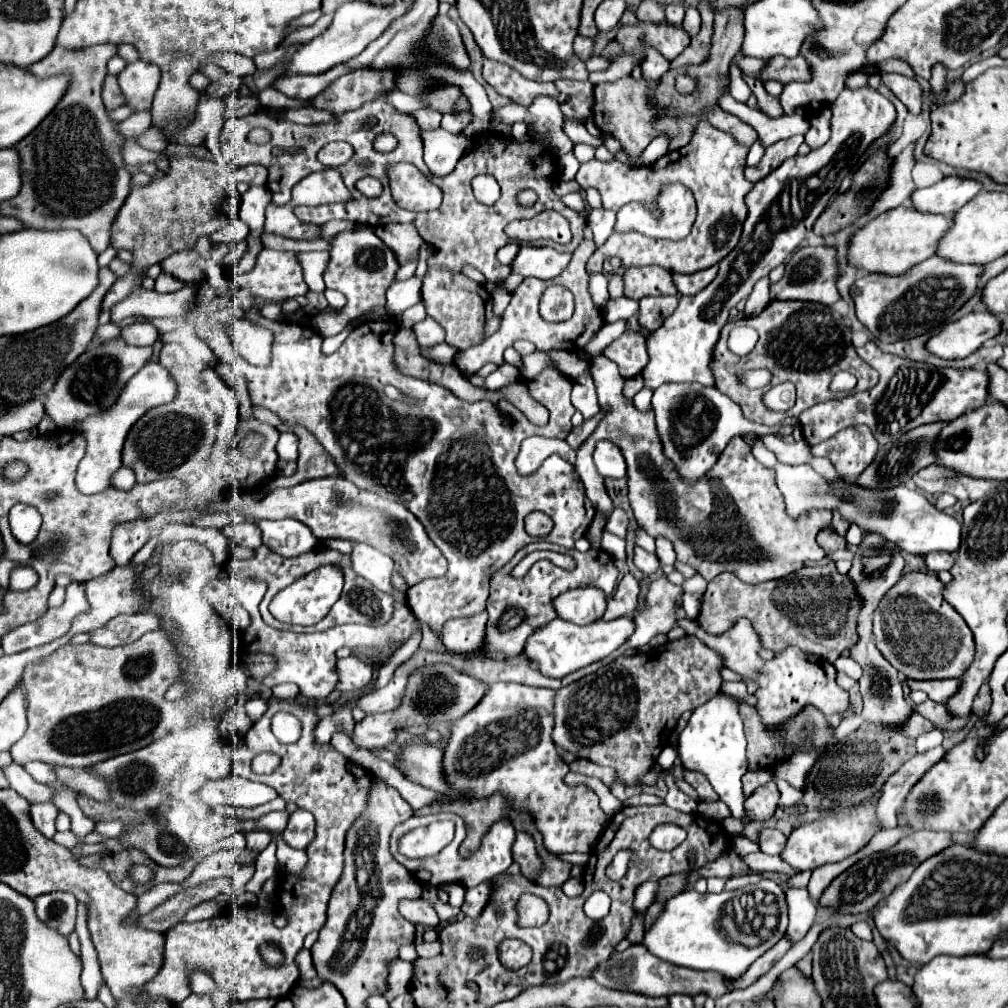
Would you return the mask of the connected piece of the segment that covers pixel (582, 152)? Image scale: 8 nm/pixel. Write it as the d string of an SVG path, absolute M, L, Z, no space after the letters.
M576 144L573 147L573 153L581 164L594 158L594 148L586 146L586 144Z

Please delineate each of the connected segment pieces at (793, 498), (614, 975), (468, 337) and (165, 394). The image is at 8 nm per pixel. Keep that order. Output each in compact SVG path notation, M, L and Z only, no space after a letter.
M758 440L752 446L752 454L756 460L760 460L764 466L772 468L776 472L776 484L784 496L784 504L786 504L786 514L790 514L790 518L800 518L800 514L808 514L808 510L828 510L834 512L838 510L838 514L842 516L842 520L846 520L848 524L856 524L862 528L862 532L870 532L870 534L880 534L884 540L896 544L900 550L910 552L910 554L928 554L934 550L946 550L946 552L956 552L960 546L960 522L938 510L924 494L920 494L918 490L912 490L908 486L896 486L896 488L864 488L864 486L856 486L856 482L846 482L842 476L838 476L836 480L828 482L822 474L818 474L810 464L782 464L776 460L776 456Z
M630 946L624 952L614 952L610 956L608 962L600 964L598 970L592 976L598 984L606 986L606 988L614 988L614 990L626 990L626 992L638 992L644 996L672 996L672 994L688 994L688 996L696 996L696 994L708 994L710 998L720 998L724 994L728 994L732 988L730 984L734 980L724 978L720 974L714 974L712 970L708 972L698 972L698 970L684 970L680 966L672 966L668 962L660 962L660 958L648 954L648 950L644 946Z
M430 266L424 274L422 280L422 300L418 304L414 304L412 308L408 308L406 312L402 312L398 316L398 324L404 328L412 328L416 322L432 316L436 322L440 322L446 330L446 342L456 346L458 350L466 350L474 344L480 344L482 340L486 340L488 336L492 336L500 324L502 324L502 316L494 316L494 304L492 304L492 296L488 294L488 290L478 284L476 280L470 280L468 276L464 276L462 272L452 272L452 270L444 270L444 266Z
M148 362L136 376L130 378L114 406L100 414L92 414L76 424L76 432L80 432L88 442L86 458L80 462L76 472L76 486L82 494L96 494L110 486L110 476L122 466L122 446L132 424L150 408L172 402L174 396L176 384L170 378L170 374L158 362Z

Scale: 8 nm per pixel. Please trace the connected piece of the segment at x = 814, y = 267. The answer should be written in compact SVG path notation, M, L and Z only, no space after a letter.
M804 246L792 254L786 264L786 272L780 282L770 286L770 302L774 300L800 300L800 302L820 302L834 304L840 300L836 290L836 252L828 246Z

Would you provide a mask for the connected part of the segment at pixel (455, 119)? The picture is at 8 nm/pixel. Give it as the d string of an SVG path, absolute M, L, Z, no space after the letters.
M470 112L468 114L462 114L462 116L444 116L442 118L442 128L448 130L450 134L460 134L468 126L470 120L472 120L472 114Z

